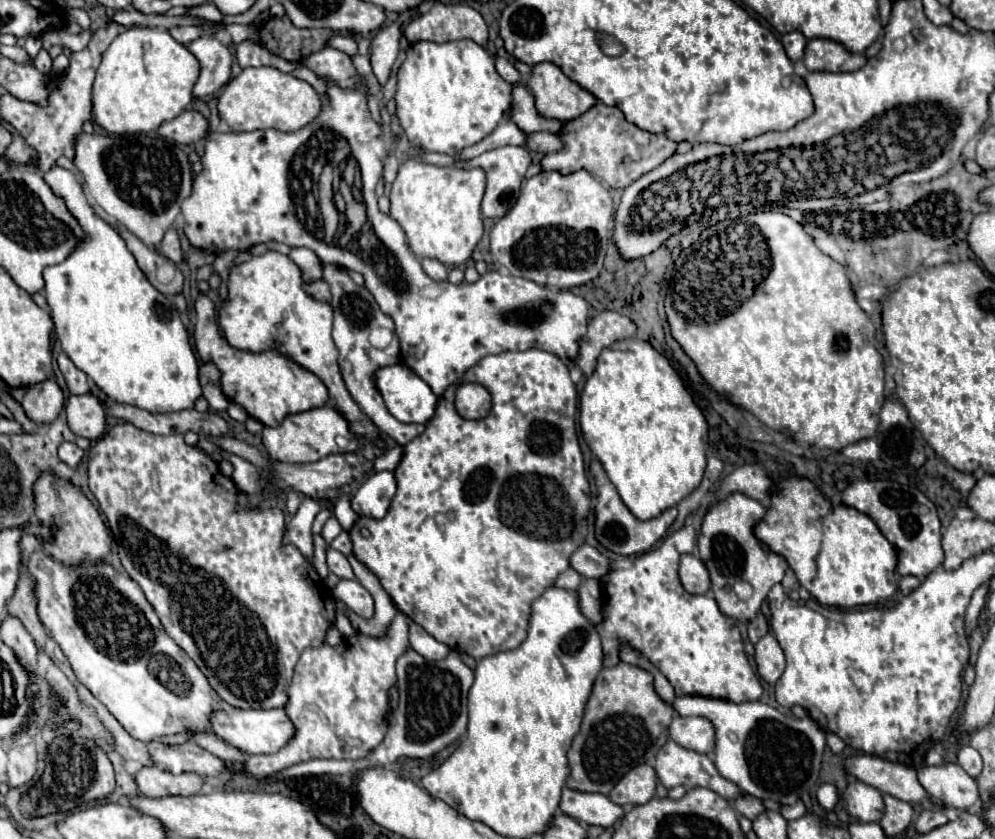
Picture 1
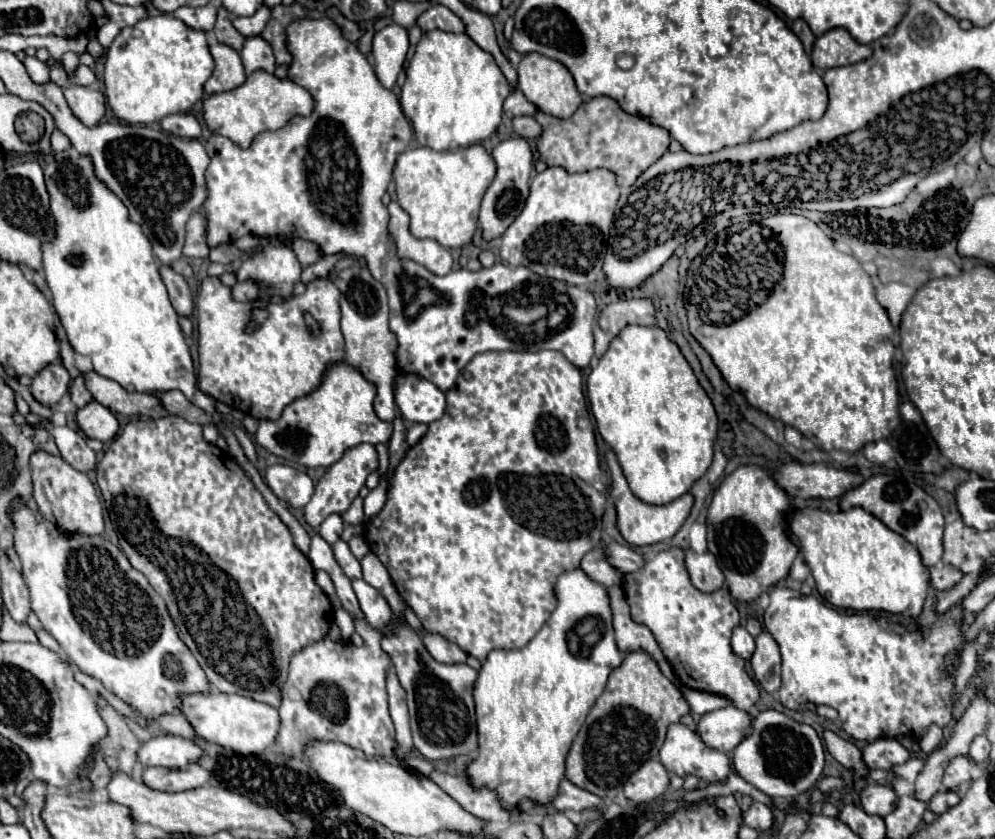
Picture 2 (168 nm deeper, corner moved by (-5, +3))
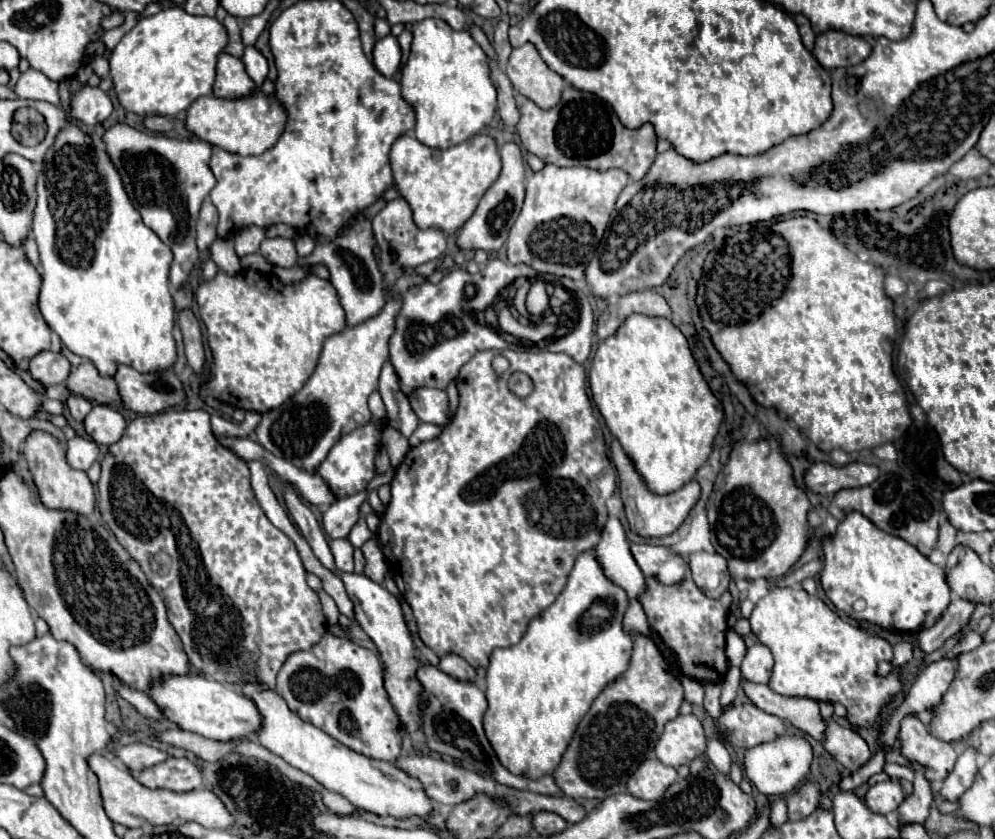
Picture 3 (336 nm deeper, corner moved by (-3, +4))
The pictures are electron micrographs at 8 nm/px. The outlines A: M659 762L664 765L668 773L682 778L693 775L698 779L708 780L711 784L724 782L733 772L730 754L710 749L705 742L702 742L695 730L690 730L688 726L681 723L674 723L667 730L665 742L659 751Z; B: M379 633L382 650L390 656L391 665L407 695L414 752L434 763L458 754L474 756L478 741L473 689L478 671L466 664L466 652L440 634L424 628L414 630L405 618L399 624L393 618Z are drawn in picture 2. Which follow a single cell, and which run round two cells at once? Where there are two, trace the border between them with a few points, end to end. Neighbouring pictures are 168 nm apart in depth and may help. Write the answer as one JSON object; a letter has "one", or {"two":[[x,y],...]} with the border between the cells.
{"A":"one","B":{"two":[[419,631],[418,634],[423,646],[437,661],[465,663]]}}

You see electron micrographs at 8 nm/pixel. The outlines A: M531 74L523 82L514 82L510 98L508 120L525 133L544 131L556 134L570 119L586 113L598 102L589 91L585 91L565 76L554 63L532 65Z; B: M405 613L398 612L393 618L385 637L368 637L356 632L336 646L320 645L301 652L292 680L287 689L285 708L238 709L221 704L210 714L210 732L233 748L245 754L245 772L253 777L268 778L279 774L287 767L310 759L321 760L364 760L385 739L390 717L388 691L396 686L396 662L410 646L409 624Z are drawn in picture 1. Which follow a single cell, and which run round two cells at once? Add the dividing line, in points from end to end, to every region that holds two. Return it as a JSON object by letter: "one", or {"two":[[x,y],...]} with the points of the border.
{"A":{"two":[[522,83],[533,96],[534,107],[538,112],[546,118],[553,118],[563,122]]},"B":{"two":[[284,708],[285,715],[293,726],[292,736],[275,752],[251,754],[246,757]]}}

